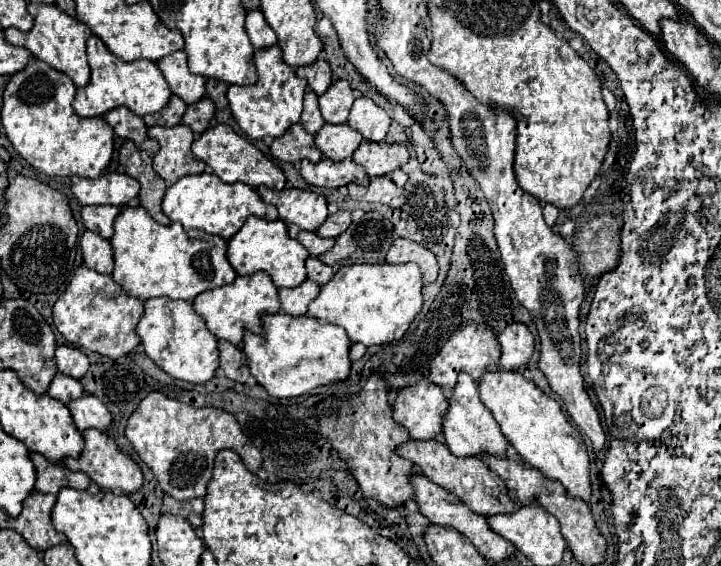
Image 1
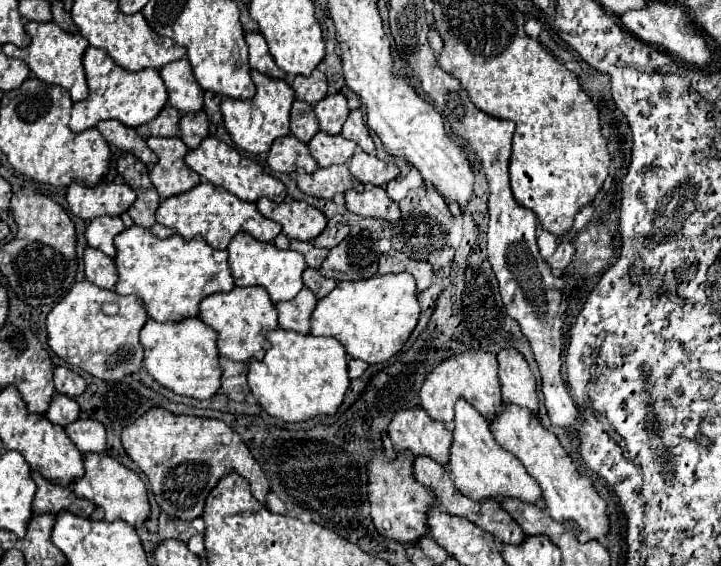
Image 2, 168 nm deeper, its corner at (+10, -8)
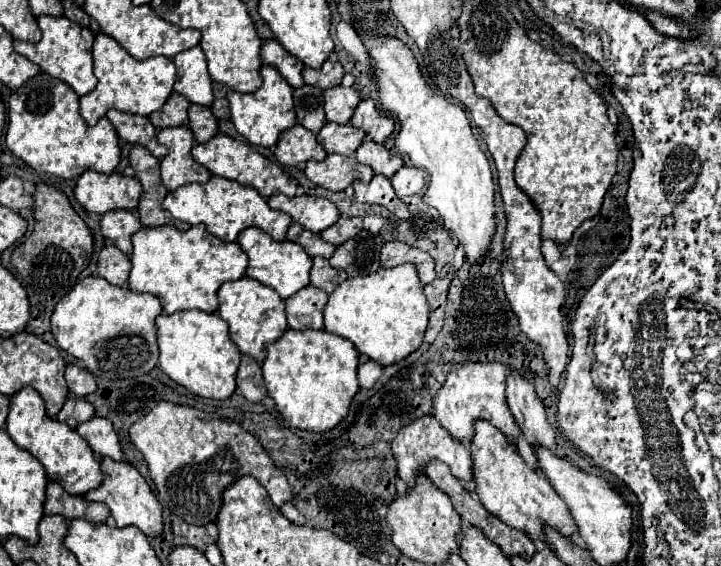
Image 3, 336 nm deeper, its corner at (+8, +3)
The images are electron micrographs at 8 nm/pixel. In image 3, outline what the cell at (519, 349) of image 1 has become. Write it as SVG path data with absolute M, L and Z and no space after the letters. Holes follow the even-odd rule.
M509 370L507 376L507 402L531 446L547 446L557 450L555 432L547 422L545 406L535 394L535 386L529 384L517 370Z

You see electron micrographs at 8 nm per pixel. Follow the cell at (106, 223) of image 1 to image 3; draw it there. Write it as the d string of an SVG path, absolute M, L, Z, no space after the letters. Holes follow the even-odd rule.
M111 210L101 216L99 228L107 242L115 244L125 254L131 254L131 234L141 228L141 222L129 210Z

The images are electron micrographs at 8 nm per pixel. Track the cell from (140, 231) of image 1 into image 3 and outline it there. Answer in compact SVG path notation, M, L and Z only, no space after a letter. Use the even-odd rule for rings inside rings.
M203 224L191 226L187 232L177 228L141 228L131 236L133 252L129 256L131 260L131 274L127 286L135 292L149 292L159 298L163 304L163 312L173 314L181 310L201 310L201 312L215 312L217 310L217 290L223 282L239 280L245 276L247 268L247 254L241 252L239 244L235 242L223 242L207 232Z

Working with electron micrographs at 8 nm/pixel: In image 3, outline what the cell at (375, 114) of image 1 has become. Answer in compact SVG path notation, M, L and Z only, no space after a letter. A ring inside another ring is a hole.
M361 100L349 124L355 128L361 128L373 142L379 142L379 144L383 144L385 138L393 132L393 120L381 114L373 100Z

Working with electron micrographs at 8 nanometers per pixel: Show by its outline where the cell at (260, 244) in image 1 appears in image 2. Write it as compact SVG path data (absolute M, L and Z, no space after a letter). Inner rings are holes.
M249 233L235 235L233 241L229 243L227 251L229 251L229 265L231 265L231 271L233 271L235 285L239 285L239 287L261 285L261 287L267 289L273 303L289 301L303 289L301 275L303 275L307 265L305 265L305 259L303 259L301 253L291 251L291 249L281 251L273 243L263 243L263 241L253 239Z

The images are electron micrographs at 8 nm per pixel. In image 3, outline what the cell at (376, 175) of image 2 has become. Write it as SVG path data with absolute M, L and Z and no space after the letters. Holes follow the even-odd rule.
M365 140L357 152L355 158L359 164L371 166L375 174L383 174L387 178L391 178L395 174L395 170L399 170L403 166L403 158L391 154L389 150L385 150L383 144L375 144L373 140Z

